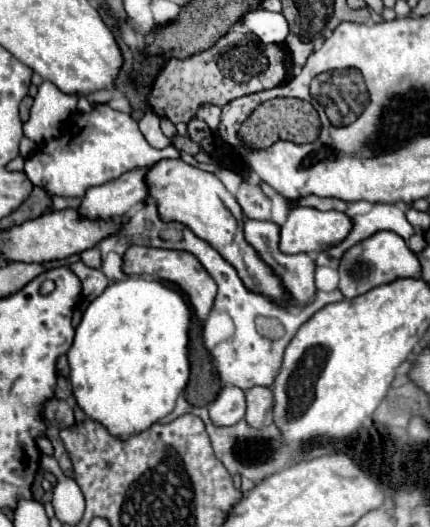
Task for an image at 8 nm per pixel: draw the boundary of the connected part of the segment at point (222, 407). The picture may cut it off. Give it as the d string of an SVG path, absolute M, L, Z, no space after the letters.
M223 386L209 404L209 416L217 426L231 426L245 416L245 392L237 386Z

